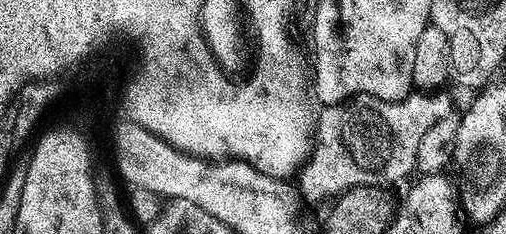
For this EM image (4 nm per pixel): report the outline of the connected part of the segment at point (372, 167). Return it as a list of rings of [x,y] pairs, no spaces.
[[[411,91],[402,100],[381,100],[375,96],[351,96],[341,104],[327,104],[316,116],[316,131],[314,146],[305,164],[297,173],[297,191],[301,199],[326,200],[337,198],[342,193],[354,188],[389,189],[389,184],[398,184],[416,168],[416,150],[420,150],[420,138],[424,138],[426,131],[436,126],[440,118],[448,118],[455,111],[450,101],[449,91],[436,92]]]

